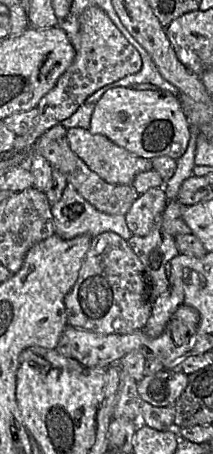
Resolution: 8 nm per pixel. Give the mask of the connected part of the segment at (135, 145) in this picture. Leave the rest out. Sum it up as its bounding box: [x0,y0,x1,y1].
[89,89,191,159]

